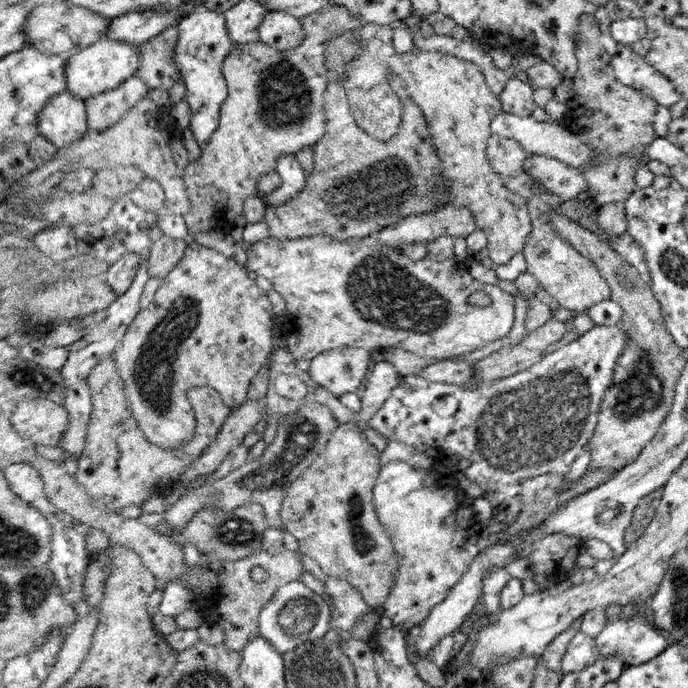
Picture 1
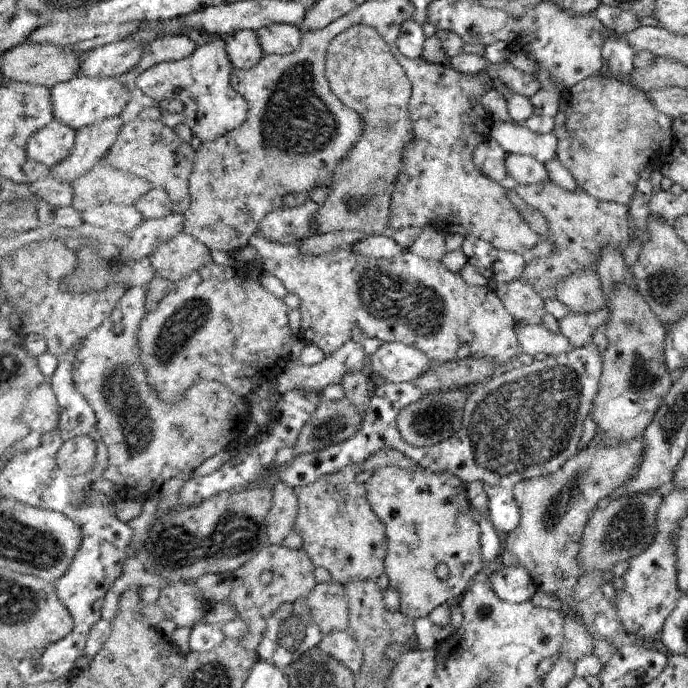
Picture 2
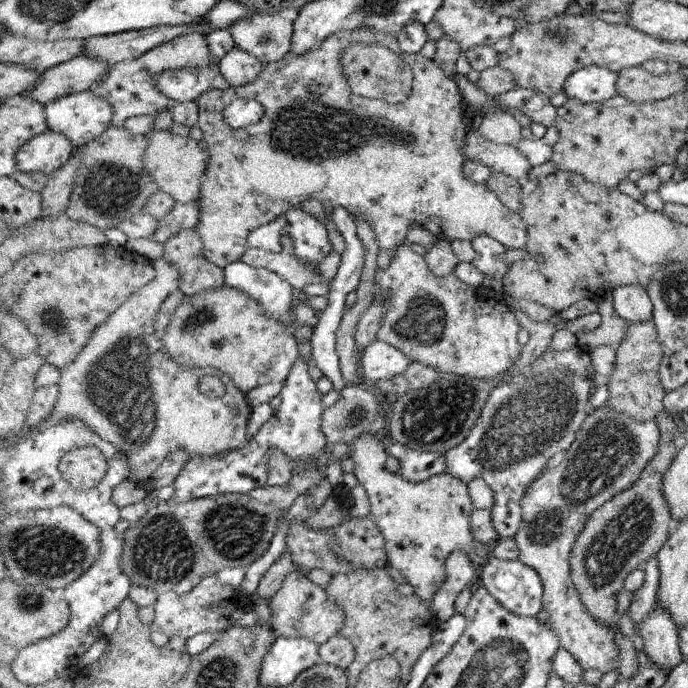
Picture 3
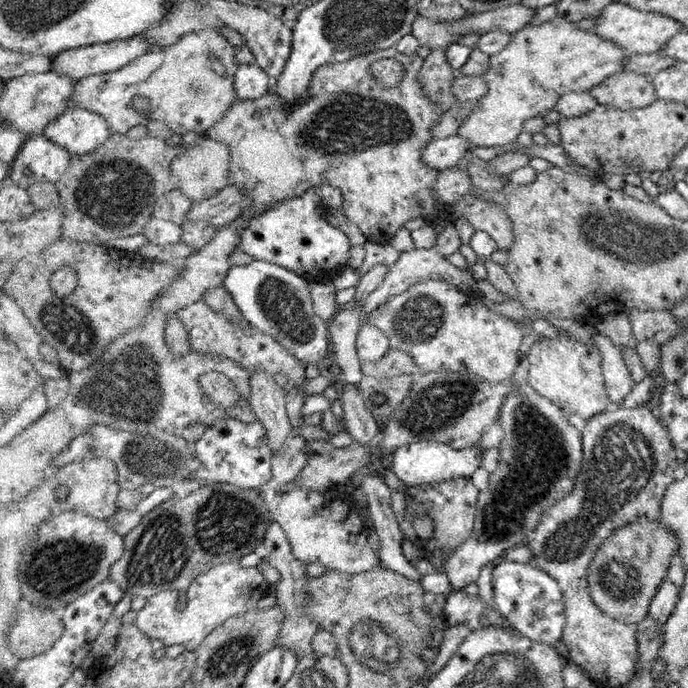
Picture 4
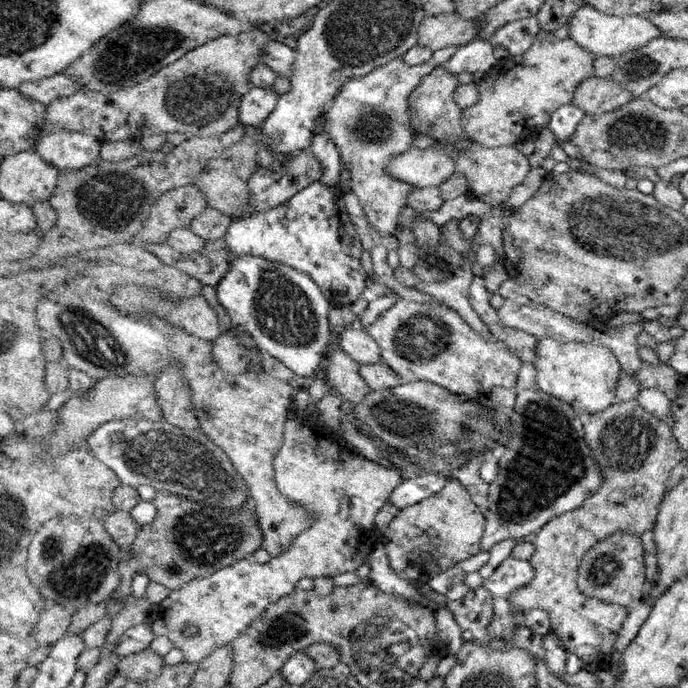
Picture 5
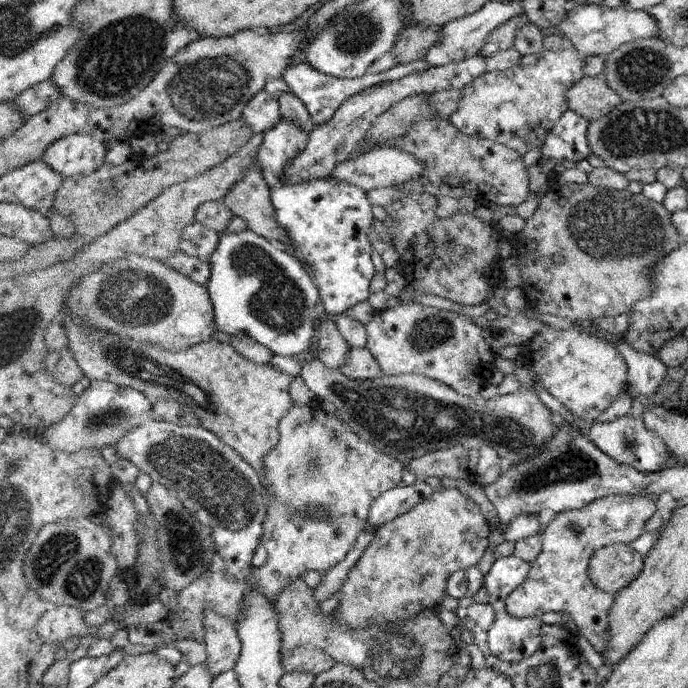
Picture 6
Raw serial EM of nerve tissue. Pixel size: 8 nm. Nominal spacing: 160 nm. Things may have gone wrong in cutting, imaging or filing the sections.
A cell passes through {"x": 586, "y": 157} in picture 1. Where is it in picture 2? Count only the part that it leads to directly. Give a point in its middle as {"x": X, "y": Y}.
{"x": 514, "y": 138}

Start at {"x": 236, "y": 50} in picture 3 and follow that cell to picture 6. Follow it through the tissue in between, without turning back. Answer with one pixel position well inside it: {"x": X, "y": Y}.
{"x": 263, "y": 112}

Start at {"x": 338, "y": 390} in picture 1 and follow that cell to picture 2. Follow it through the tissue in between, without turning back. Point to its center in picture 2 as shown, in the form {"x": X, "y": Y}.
{"x": 332, "y": 371}

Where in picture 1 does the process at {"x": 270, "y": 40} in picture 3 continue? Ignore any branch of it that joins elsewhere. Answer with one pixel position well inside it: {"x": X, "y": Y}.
{"x": 283, "y": 32}

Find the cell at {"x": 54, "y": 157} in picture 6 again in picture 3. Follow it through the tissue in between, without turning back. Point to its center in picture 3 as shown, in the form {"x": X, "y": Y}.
{"x": 86, "y": 117}

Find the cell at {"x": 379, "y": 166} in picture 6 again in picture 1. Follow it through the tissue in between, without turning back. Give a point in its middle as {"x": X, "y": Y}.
{"x": 566, "y": 184}

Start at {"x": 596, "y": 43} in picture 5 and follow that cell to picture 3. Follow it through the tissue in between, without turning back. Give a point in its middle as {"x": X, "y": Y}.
{"x": 671, "y": 22}

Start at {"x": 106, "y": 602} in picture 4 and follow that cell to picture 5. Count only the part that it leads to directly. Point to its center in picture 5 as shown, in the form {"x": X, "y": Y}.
{"x": 57, "y": 673}

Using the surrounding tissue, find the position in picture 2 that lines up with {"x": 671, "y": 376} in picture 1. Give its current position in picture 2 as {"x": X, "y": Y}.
{"x": 656, "y": 381}

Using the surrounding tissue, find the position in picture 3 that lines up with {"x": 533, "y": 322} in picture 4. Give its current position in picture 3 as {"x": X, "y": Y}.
{"x": 533, "y": 325}

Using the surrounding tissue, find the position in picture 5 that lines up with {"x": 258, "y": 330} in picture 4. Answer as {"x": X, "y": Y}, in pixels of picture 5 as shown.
{"x": 257, "y": 334}

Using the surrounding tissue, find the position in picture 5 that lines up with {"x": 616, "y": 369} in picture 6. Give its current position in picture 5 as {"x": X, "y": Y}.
{"x": 619, "y": 366}

